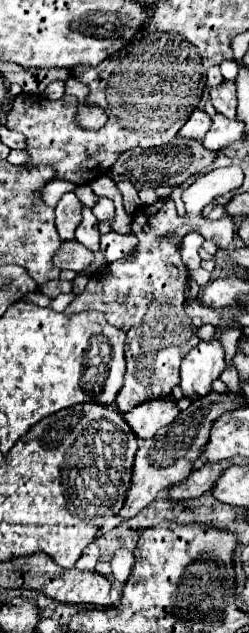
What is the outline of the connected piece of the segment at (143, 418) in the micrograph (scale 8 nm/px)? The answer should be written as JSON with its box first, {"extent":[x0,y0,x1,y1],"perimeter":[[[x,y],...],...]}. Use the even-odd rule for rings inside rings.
{"extent":[124,398,180,440],"perimeter":[[[166,398],[166,400],[154,400],[154,402],[140,404],[138,408],[132,408],[124,416],[124,420],[134,432],[134,436],[138,436],[140,440],[146,440],[146,438],[152,438],[160,428],[168,426],[178,416],[178,412],[180,410],[176,402]]]}

